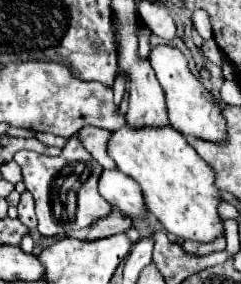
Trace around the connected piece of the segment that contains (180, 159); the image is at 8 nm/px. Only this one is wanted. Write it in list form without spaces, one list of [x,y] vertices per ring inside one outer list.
[[[121,127],[119,131],[113,131],[107,151],[117,163],[117,169],[141,185],[149,211],[169,233],[183,241],[197,243],[211,243],[225,235],[223,219],[217,211],[223,197],[215,185],[215,171],[197,155],[179,131],[173,127],[137,131]]]

